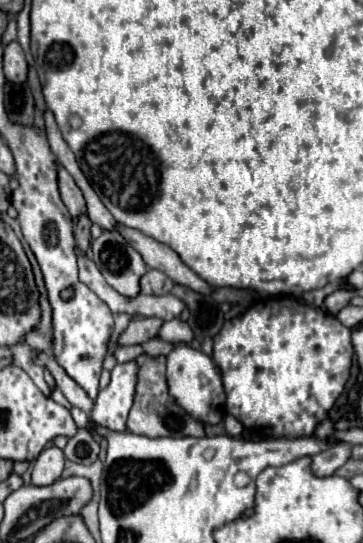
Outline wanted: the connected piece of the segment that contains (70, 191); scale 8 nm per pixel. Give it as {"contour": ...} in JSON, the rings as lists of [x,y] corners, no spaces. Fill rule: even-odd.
{"contour":[[[56,162],[56,164],[58,164],[58,190],[60,190],[64,206],[68,208],[68,212],[72,216],[78,216],[78,214],[86,212],[86,202],[84,202],[84,196],[82,196],[80,188],[72,180],[72,176],[66,172],[66,168],[60,162]]]}

